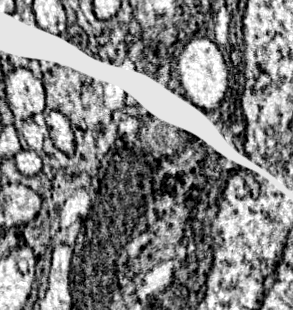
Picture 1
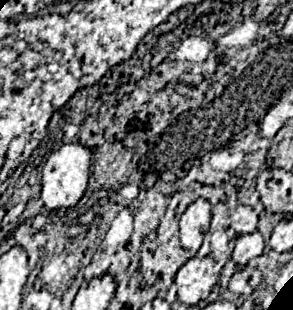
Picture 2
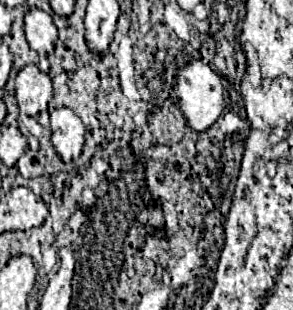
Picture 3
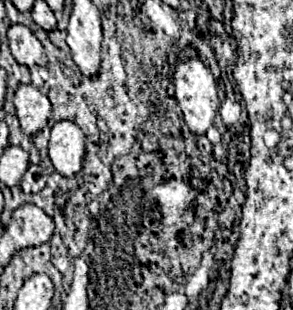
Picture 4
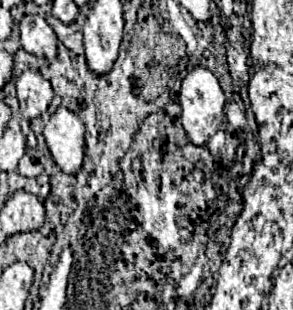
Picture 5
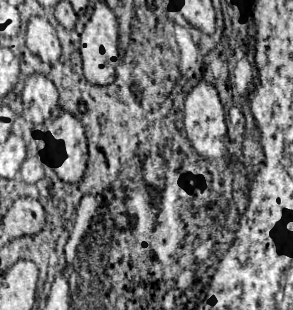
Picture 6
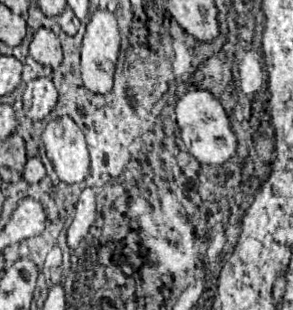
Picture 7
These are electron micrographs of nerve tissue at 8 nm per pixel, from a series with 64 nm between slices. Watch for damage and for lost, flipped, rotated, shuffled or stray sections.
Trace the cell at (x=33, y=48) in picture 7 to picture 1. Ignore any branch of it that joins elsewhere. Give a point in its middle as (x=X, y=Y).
(x=50, y=15)

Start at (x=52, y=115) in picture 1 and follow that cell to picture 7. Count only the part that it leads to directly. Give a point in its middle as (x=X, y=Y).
(x=64, y=142)

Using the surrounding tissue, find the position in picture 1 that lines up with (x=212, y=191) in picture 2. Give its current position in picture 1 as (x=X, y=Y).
(x=69, y=172)

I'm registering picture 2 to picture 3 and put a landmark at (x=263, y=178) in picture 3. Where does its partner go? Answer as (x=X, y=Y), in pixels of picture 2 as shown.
(x=68, y=66)

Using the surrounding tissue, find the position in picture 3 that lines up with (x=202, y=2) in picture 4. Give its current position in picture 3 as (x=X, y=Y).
(x=218, y=15)

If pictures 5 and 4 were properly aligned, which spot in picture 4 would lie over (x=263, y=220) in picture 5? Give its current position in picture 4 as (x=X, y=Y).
(x=272, y=206)

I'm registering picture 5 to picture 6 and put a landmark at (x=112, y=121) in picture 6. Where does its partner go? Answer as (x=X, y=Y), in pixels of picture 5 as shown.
(x=110, y=118)

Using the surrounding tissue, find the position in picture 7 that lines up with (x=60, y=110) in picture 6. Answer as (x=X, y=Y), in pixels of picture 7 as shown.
(x=58, y=110)

